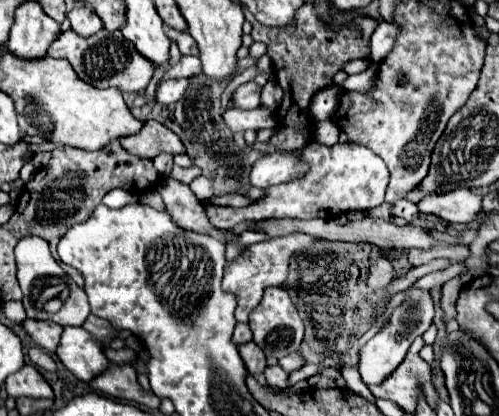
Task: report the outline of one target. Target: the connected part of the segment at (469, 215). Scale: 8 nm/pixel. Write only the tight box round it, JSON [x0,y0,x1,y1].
[418,188,482,226]

